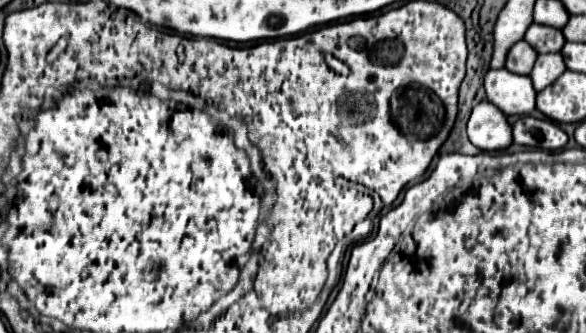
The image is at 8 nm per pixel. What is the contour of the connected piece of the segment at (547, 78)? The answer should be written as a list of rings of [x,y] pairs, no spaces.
[[[560,53],[538,55],[536,65],[534,65],[532,73],[530,73],[532,83],[534,83],[534,89],[536,89],[536,91],[546,89],[546,87],[552,85],[564,71],[566,71],[566,65],[564,65],[564,59],[562,59]]]

